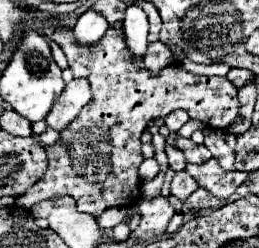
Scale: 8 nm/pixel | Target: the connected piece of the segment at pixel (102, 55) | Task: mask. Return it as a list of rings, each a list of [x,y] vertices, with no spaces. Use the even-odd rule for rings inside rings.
[[[44,26],[44,34],[54,40],[66,54],[70,70],[76,78],[88,78],[92,100],[84,106],[78,118],[60,132],[60,140],[46,148],[48,172],[26,194],[16,198],[16,206],[30,210],[34,204],[54,198],[72,196],[80,212],[100,216],[110,206],[132,206],[140,198],[138,166],[144,160],[140,152],[140,136],[148,122],[162,118],[176,108],[188,112],[210,128],[226,130],[238,118],[238,88],[228,78],[196,76],[186,72],[178,62],[170,64],[152,78],[144,66],[134,66],[124,34],[108,28],[104,38],[90,46],[78,48],[72,40],[72,30],[62,26]]]

